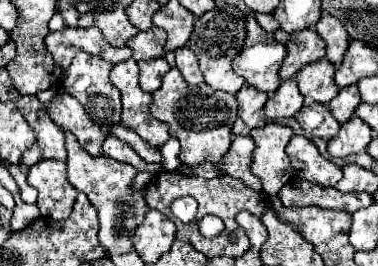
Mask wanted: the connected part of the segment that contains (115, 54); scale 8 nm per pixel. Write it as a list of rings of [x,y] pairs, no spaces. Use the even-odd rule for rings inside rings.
[[[64,28],[60,32],[50,32],[44,38],[44,42],[54,62],[64,70],[72,64],[78,50],[86,50],[112,64],[132,58],[132,52],[128,46],[117,48],[108,44],[102,38],[98,28]]]

